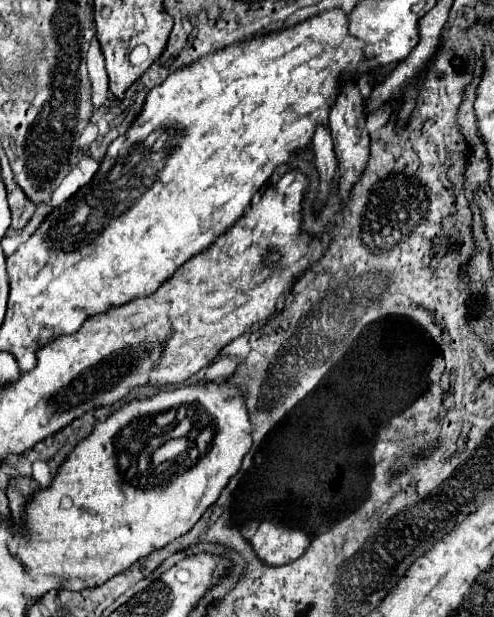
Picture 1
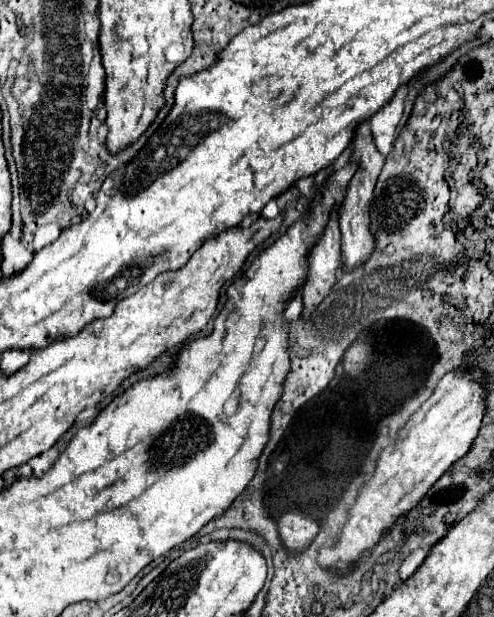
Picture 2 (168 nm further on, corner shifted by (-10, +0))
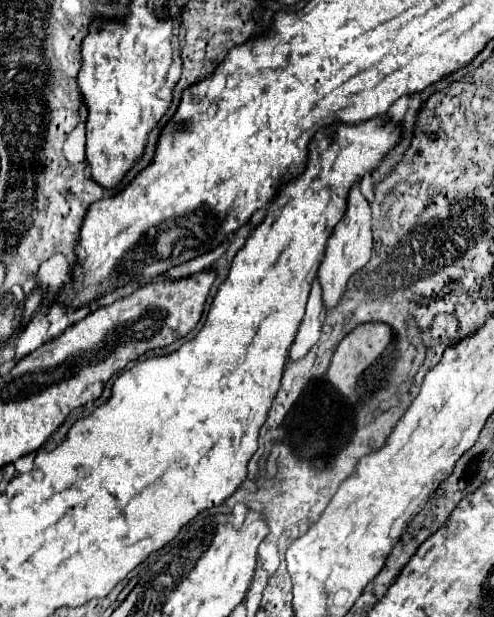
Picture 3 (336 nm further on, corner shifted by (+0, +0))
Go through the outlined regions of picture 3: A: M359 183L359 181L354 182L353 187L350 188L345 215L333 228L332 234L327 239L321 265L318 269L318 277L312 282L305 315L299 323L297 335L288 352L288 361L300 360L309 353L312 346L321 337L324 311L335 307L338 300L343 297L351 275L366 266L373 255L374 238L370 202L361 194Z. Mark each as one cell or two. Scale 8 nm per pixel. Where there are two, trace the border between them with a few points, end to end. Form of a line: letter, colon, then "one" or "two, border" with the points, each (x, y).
A: two, border (318, 277), (317, 279), (322, 290), (323, 307), (325, 309)

